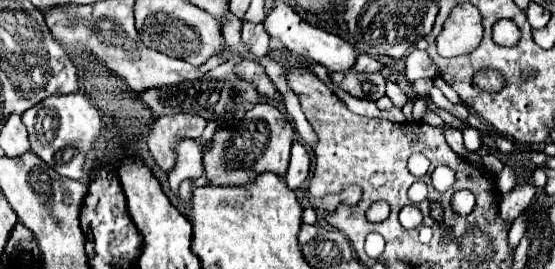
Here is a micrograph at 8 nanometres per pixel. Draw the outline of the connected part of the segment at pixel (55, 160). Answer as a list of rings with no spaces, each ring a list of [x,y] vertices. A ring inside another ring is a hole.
[[[82,92],[64,94],[64,96],[48,96],[40,104],[32,106],[22,114],[22,122],[28,128],[30,136],[30,150],[38,154],[48,166],[52,166],[60,176],[84,180],[84,162],[90,150],[94,150],[94,144],[100,136],[100,114],[92,106],[90,98]],[[72,146],[76,148],[76,156],[70,162],[62,162],[58,156],[60,152]]]

